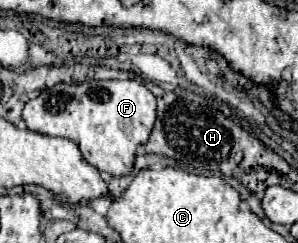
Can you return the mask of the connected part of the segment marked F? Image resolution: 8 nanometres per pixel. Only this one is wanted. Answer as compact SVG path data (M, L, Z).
M86 80L80 84L56 84L42 90L38 98L24 106L22 120L30 130L70 138L80 148L86 162L90 162L102 174L124 176L134 166L136 146L148 140L152 132L152 124L156 120L156 98L140 80Z

